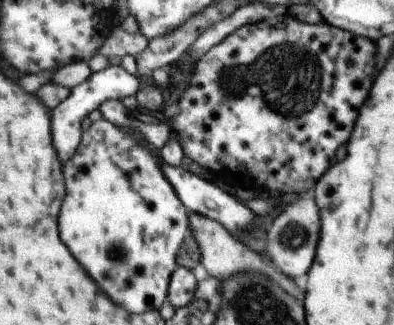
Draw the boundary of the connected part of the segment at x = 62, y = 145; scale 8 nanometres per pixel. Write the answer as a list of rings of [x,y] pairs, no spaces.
[[[109,66],[108,68],[92,72],[90,77],[71,89],[69,96],[64,102],[50,110],[50,121],[52,121],[52,143],[58,153],[58,159],[61,163],[66,163],[77,150],[81,142],[81,121],[94,109],[108,100],[120,100],[128,95],[134,95],[140,89],[139,76],[133,76],[122,66]]]

